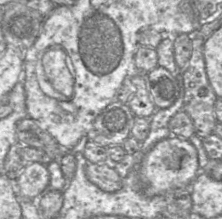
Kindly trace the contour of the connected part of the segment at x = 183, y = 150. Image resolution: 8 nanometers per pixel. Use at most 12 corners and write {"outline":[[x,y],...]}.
{"outline":[[170,136],[139,164],[148,197],[189,187],[198,153]]}

